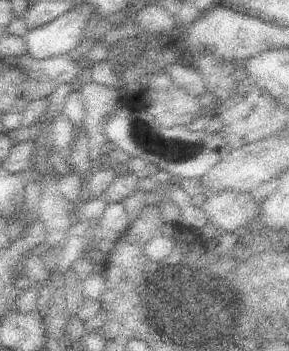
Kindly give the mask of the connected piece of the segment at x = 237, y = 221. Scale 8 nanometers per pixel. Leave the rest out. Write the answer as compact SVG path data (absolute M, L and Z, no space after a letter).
M222 190L208 195L202 202L200 208L208 217L208 223L222 231L234 231L240 225L248 225L258 213L258 203L248 193Z

